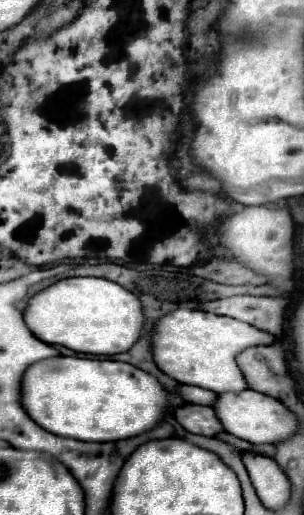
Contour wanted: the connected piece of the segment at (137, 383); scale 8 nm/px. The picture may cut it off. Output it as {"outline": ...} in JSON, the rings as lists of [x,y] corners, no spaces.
{"outline":[[[56,356],[24,374],[24,410],[44,430],[84,442],[118,442],[156,428],[170,410],[166,388],[156,376],[116,360]]]}

